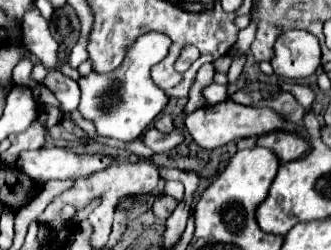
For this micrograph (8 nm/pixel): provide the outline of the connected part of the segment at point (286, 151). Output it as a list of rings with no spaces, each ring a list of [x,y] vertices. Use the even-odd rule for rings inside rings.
[[[267,134],[265,138],[257,140],[257,146],[273,150],[281,162],[297,160],[309,148],[309,144],[295,134]]]

